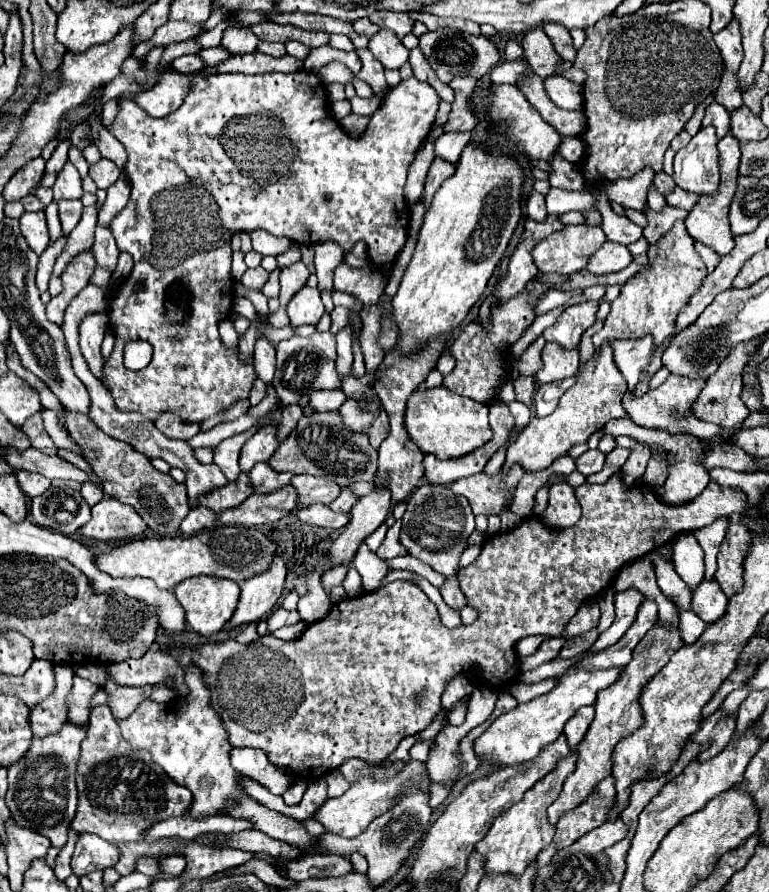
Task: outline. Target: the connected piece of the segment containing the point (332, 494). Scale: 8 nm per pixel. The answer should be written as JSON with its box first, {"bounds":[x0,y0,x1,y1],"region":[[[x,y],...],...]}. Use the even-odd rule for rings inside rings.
{"bounds":[291,475,341,507],"region":[[[293,475],[291,485],[297,493],[297,507],[309,507],[313,503],[329,505],[341,491],[341,487],[331,479],[313,475]]]}

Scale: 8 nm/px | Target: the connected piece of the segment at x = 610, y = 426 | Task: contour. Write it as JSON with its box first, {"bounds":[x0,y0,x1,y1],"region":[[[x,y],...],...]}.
{"bounds":[587,417,709,507],"region":[[[623,417],[623,419],[611,420],[605,425],[605,427],[603,427],[603,429],[595,431],[595,433],[589,437],[587,445],[589,445],[589,449],[595,449],[597,443],[599,443],[599,439],[601,439],[603,435],[615,436],[617,433],[625,433],[625,435],[631,435],[631,437],[641,439],[641,441],[647,441],[647,443],[657,443],[657,445],[661,445],[663,449],[675,453],[675,457],[677,457],[677,465],[671,467],[667,481],[663,483],[663,487],[657,489],[657,495],[661,497],[663,503],[667,503],[667,505],[675,505],[675,507],[677,507],[677,505],[683,505],[683,503],[689,503],[689,501],[693,501],[693,499],[695,499],[695,497],[707,487],[707,483],[709,483],[709,473],[707,473],[701,465],[697,465],[697,459],[699,459],[699,455],[703,453],[705,445],[703,445],[697,437],[691,437],[691,435],[671,435],[671,433],[665,431],[643,429],[643,427],[635,425],[629,417]]]}

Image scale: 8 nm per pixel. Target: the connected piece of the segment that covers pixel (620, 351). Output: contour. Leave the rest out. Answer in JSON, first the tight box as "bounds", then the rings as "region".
{"bounds":[611,339,661,389],"region":[[[651,339],[617,341],[611,343],[611,347],[613,347],[613,361],[627,379],[629,389],[637,385],[641,371],[649,371],[651,377],[661,367],[661,351],[653,351]]]}

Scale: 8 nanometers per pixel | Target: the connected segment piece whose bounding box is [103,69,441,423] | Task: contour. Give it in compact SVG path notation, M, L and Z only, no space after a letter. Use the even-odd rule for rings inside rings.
M305 69L289 75L225 73L195 77L183 105L163 119L147 115L135 103L119 103L119 115L109 131L127 151L125 175L131 183L131 199L111 221L109 229L117 247L131 253L135 267L115 293L115 299L111 299L109 311L115 349L105 361L103 385L117 409L139 413L151 421L173 413L187 423L199 423L237 399L249 397L255 381L253 363L243 363L237 349L225 349L217 333L219 321L231 315L231 237L239 231L257 227L309 245L333 239L345 251L363 241L369 247L373 265L389 273L407 239L409 209L403 199L407 169L429 133L439 101L439 95L427 83L413 77L401 81L383 97L381 107L373 113L367 131L359 139L351 139L329 115L323 81ZM155 203L165 205L165 219L159 217ZM177 287L189 297L187 313L183 321L171 323L165 313L165 301L169 291ZM131 341L149 341L153 345L153 359L145 369L131 371L123 367L123 347Z

